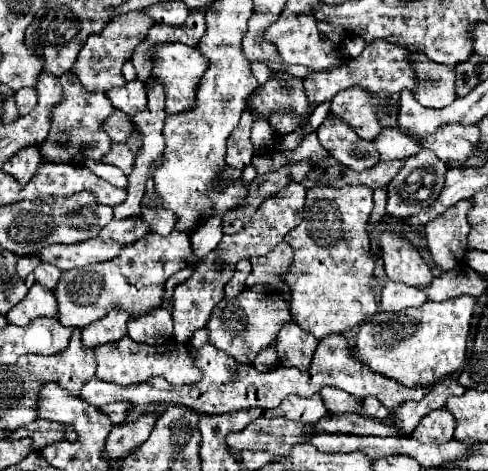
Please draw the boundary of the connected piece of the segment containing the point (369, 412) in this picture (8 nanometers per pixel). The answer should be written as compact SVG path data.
M375 397L363 399L363 411L367 417L373 417L373 419L387 419L389 417L389 411Z

